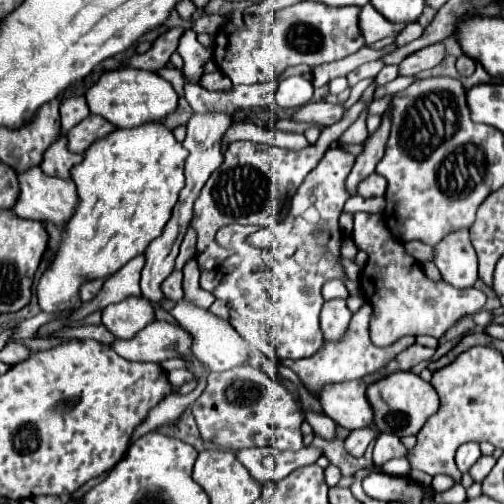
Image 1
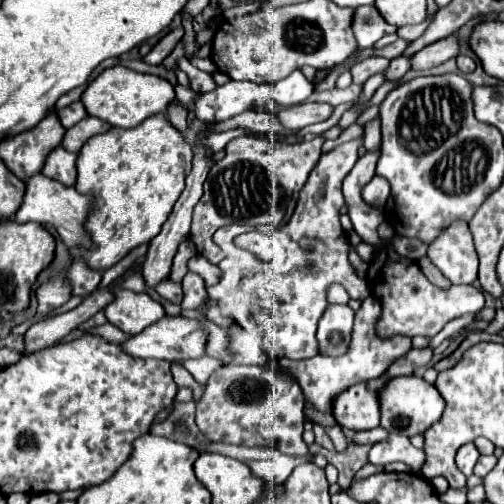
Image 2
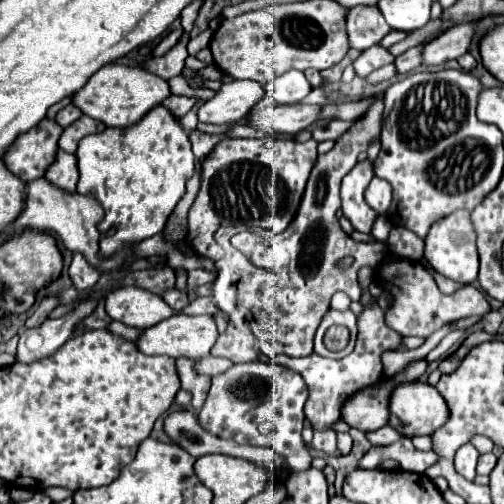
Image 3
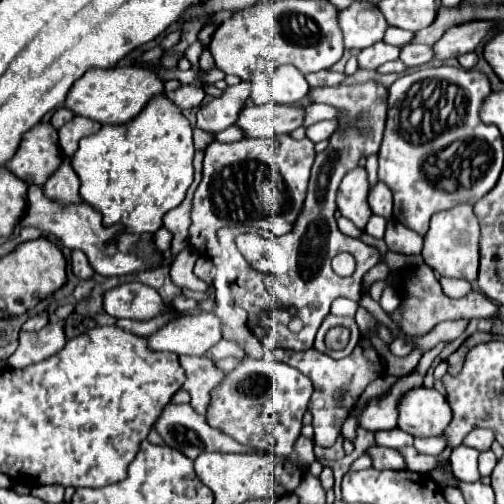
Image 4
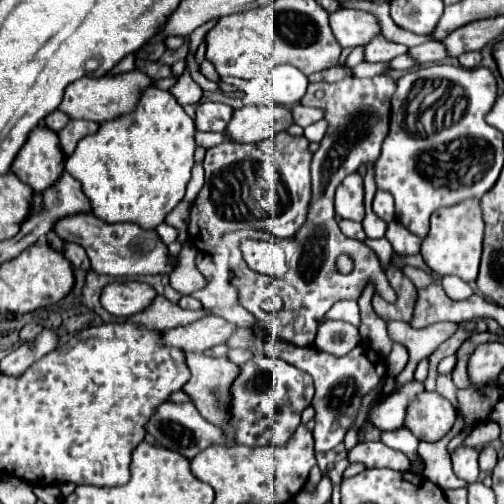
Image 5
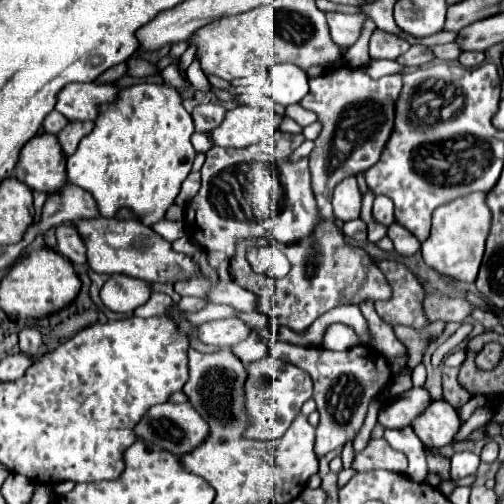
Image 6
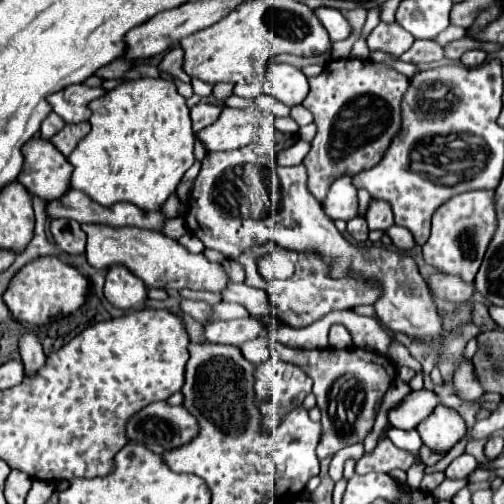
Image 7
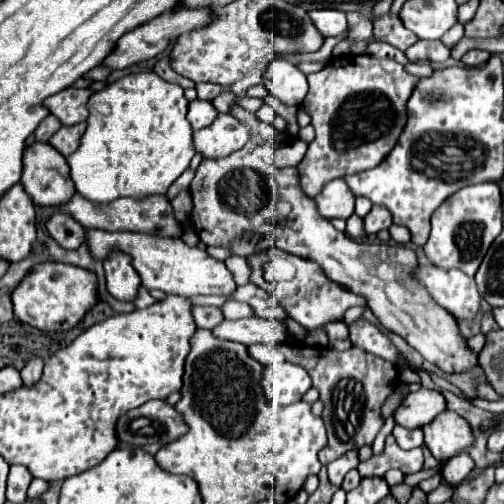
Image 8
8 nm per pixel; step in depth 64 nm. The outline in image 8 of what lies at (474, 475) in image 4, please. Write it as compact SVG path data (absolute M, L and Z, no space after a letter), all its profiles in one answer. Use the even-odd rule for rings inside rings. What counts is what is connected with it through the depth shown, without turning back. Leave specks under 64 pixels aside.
M460 454L452 460L448 460L448 464L444 464L442 468L442 478L448 482L448 484L460 484L474 468L474 462L468 454Z

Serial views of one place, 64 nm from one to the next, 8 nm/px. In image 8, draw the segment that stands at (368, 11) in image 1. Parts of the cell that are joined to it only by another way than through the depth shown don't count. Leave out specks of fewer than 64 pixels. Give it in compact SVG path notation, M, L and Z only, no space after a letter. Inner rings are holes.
M312 10L312 12L308 12L308 16L310 16L312 24L316 26L316 30L322 36L338 36L348 26L344 12L336 12L336 10Z

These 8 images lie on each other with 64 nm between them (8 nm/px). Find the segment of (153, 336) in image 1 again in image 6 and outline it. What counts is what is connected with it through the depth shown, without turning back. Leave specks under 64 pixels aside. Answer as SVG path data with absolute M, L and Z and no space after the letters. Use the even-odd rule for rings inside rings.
M226 318L226 320L212 320L198 326L198 338L204 344L214 344L220 348L232 348L234 344L246 340L252 328L240 318Z

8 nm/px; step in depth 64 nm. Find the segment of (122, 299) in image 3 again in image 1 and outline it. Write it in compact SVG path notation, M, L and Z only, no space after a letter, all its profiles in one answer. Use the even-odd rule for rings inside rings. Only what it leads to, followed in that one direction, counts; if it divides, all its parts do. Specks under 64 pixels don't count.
M128 296L128 300L110 304L102 310L102 322L116 338L136 336L142 328L154 322L154 318L154 304L144 296Z

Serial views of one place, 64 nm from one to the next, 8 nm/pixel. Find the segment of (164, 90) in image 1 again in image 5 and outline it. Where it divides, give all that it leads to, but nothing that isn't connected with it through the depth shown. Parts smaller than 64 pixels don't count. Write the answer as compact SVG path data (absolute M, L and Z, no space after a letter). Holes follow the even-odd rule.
M134 70L134 72L126 72L120 76L102 76L102 78L80 78L76 82L72 82L62 98L60 110L64 114L68 114L70 118L80 118L80 120L92 120L92 122L104 122L104 120L112 120L124 112L130 112L136 106L136 100L140 96L140 92L150 86L152 80Z

